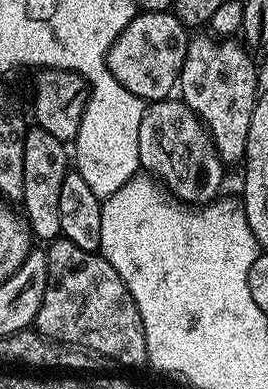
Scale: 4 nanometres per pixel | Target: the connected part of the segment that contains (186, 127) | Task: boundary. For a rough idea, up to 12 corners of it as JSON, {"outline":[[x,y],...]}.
{"outline":[[185,102],[146,105],[140,165],[186,204],[222,193],[213,135]]}

